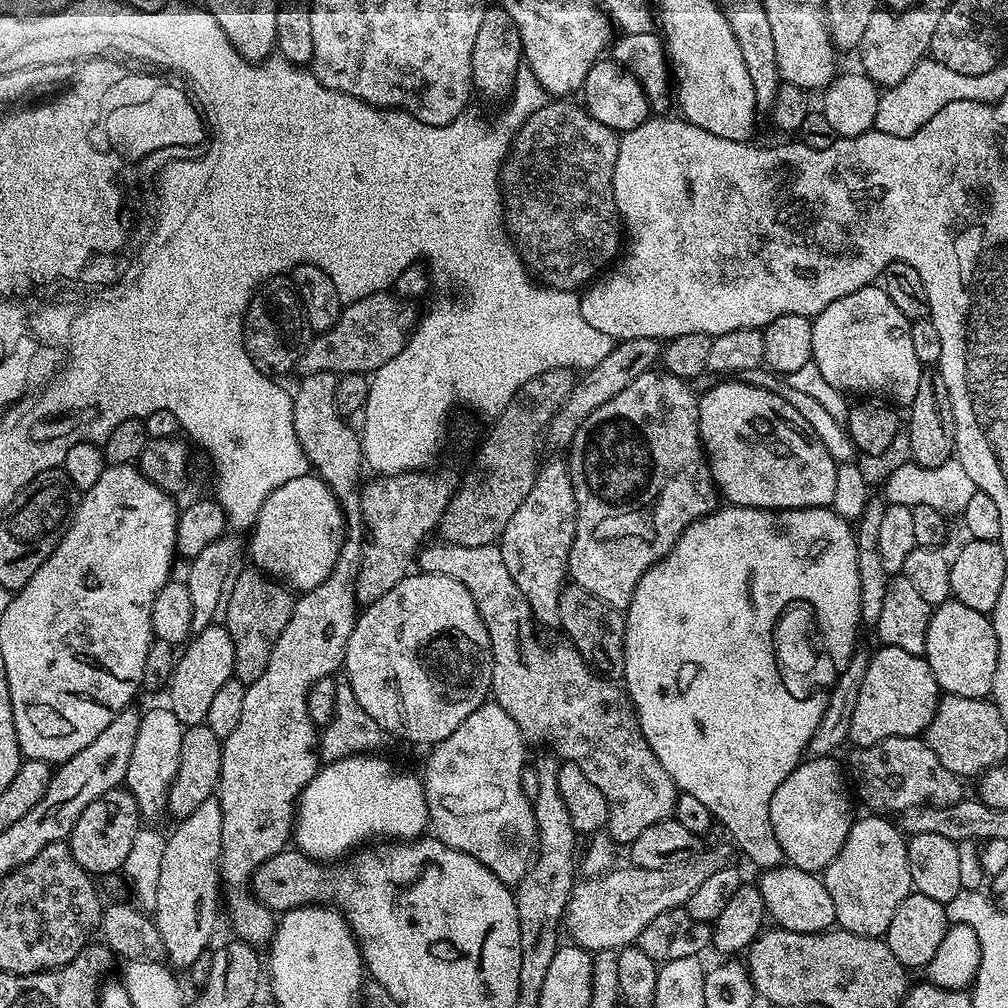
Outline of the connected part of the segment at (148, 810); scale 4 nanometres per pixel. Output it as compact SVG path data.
M171 707L156 708L153 712L144 712L140 717L138 742L134 742L134 754L130 754L126 787L134 794L140 807L141 817L148 822L156 822L160 815L165 815L168 806L168 791L178 774L180 757L180 736L185 725L178 722Z

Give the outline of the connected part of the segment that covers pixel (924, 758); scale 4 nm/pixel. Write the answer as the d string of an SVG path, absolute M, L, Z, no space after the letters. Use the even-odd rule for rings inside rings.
M895 736L894 738L882 738L882 742L874 742L865 748L853 747L852 753L846 762L847 771L850 773L850 784L860 795L860 800L865 804L865 809L876 814L902 814L911 808L941 808L942 806L954 806L959 800L965 799L966 792L962 785L961 777L950 774L942 762L934 755L934 750L920 736Z

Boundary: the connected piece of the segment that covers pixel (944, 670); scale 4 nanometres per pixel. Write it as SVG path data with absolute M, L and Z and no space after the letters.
M954 598L935 605L930 626L926 626L926 650L923 657L928 661L941 693L962 698L985 699L992 691L994 670L998 666L998 638L994 634L991 619L978 610L970 610L970 606L962 606L962 602Z

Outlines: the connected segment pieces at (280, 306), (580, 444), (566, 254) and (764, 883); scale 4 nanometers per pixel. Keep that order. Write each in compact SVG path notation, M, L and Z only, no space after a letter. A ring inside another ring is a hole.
M287 279L265 280L256 289L244 315L244 345L258 370L273 378L280 378L283 372L291 368L293 371L299 365L300 356L313 335L300 296Z
M653 370L642 374L642 378L630 382L630 386L622 390L622 394L617 394L614 398L610 398L610 402L598 406L598 410L594 410L594 414L590 414L590 418L586 418L582 426L578 426L571 445L567 449L566 459L576 499L576 533L568 559L568 575L571 583L582 586L582 590L590 590L594 598L606 602L611 608L627 609L642 574L646 574L646 570L650 570L650 566L654 566L663 556L670 554L670 550L676 545L680 535L695 520L709 516L718 507L716 484L708 469L708 457L704 454L704 445L700 443L700 401L697 393L689 381L680 380L669 372Z
M556 98L543 104L538 110L534 110L534 114L530 114L528 121L517 130L516 137L512 139L512 146L508 149L508 156L504 159L504 165L500 167L500 194L504 202L508 235L512 237L516 249L519 250L525 268L543 287L571 292L583 289L593 277L603 273L617 259L622 248L622 221L616 210L614 186L612 185L614 162L618 158L620 136L614 130L610 130L610 126L604 126L602 122L598 122L598 118L589 114L587 108L579 103L576 103L577 105L568 103L572 102L564 98Z
M788 862L782 864L781 868L778 868L779 866L771 866L759 873L758 887L762 894L762 902L764 903L767 919L777 928L794 930L798 934L829 931L836 924L836 915L834 914L834 902L830 899L830 890L826 890L823 879L817 873L798 869Z

